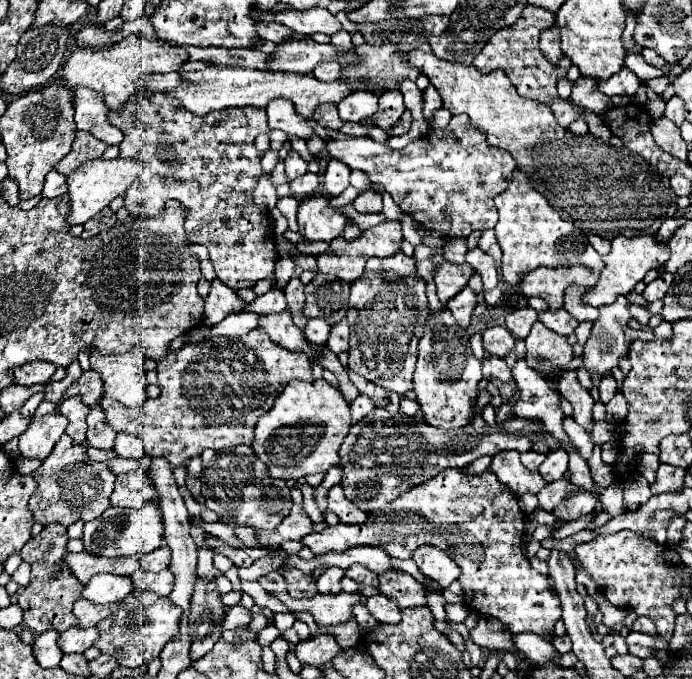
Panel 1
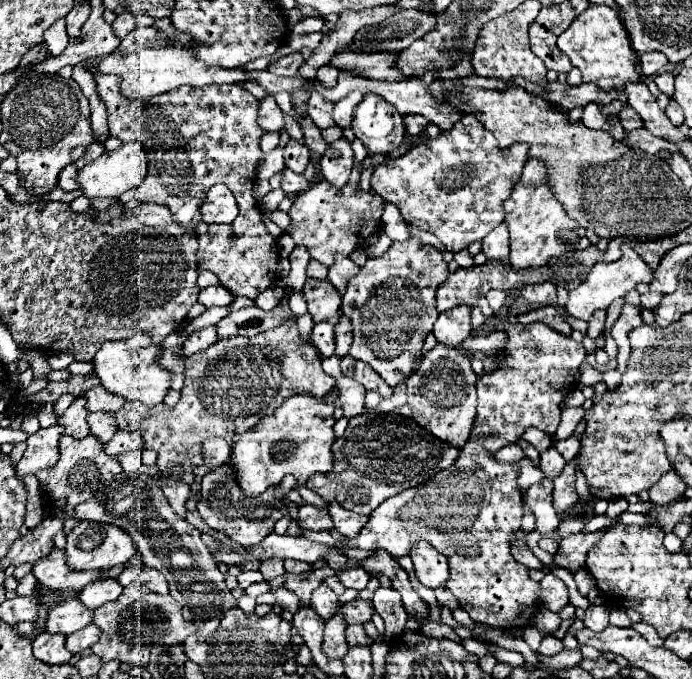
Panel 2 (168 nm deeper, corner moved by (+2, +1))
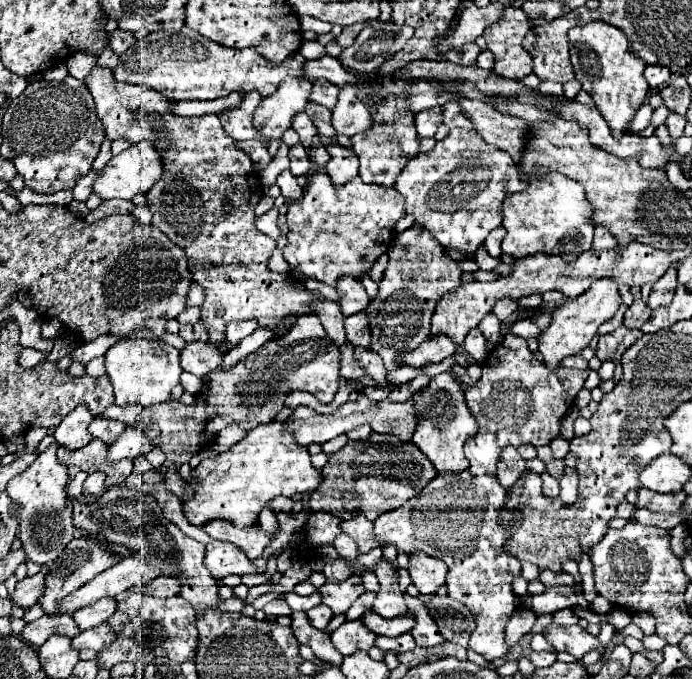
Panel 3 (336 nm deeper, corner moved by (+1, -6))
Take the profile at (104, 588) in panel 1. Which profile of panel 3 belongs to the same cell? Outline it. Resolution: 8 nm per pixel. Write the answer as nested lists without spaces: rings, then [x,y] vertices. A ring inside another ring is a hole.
[[[106,597],[106,599],[98,599],[98,603],[92,603],[88,607],[78,609],[72,617],[78,623],[78,627],[82,631],[86,631],[90,627],[96,627],[96,625],[104,623],[114,613],[114,609],[116,609],[116,599]]]

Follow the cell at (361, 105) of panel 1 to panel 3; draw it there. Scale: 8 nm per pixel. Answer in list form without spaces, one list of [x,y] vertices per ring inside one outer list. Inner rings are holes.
[[[344,87],[338,95],[338,103],[332,109],[332,125],[338,135],[352,137],[368,131],[372,125],[370,109],[358,99],[354,87]]]

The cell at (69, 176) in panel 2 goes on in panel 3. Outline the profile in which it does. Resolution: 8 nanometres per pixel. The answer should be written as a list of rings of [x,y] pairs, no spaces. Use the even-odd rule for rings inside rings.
[[[90,171],[90,173],[82,175],[82,177],[78,177],[76,187],[72,189],[72,195],[74,195],[76,201],[86,201],[88,199],[88,195],[92,193],[92,183],[94,183],[96,177],[98,177],[96,171]]]

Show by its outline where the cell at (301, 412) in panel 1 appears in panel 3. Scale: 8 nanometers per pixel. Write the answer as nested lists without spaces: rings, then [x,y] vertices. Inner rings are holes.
[[[286,421],[258,425],[228,451],[204,459],[196,467],[196,497],[184,501],[184,513],[192,525],[202,525],[210,519],[228,519],[238,527],[248,527],[258,519],[264,503],[276,495],[292,497],[296,493],[314,491],[320,485],[324,479],[322,471],[312,465],[308,449],[294,443],[294,437],[284,425]]]

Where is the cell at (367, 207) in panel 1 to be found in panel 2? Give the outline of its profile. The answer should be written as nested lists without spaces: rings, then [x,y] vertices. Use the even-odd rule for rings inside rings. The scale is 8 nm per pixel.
[[[385,204],[385,212],[381,218],[383,224],[383,232],[391,238],[392,241],[403,242],[409,238],[407,224],[405,220],[401,220],[399,210],[393,204]]]

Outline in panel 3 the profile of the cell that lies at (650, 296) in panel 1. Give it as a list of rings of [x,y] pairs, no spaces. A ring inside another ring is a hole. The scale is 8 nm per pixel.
[[[636,299],[630,307],[628,307],[628,311],[624,313],[624,325],[626,327],[636,327],[636,329],[640,329],[648,319],[650,319],[650,313],[652,313],[652,309],[642,301],[642,299]]]

